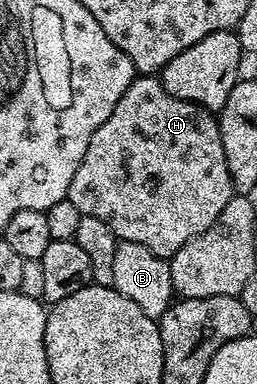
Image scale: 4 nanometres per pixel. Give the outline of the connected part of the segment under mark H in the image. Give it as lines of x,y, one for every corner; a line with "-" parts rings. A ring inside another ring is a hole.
138,74
131,81
127,93
123,93
123,97
119,97
119,105
115,105
115,109
111,109
111,117
107,117
107,121
103,121
103,125
99,125
99,129
95,129
95,133
91,133
91,141
87,141
87,153
83,153
83,161
79,161
79,169
75,169
75,177
71,177
68,199
71,201
71,205
75,205
75,209
79,209
81,216
99,217
99,221
103,221
103,225
110,227
118,240
143,245
147,249
151,249
151,253
155,253
160,259
168,261
179,249
183,249
183,245
187,245
187,241
191,241
199,233
206,231
215,222
219,213
223,213
227,201
233,199
234,194
231,173
227,169
227,157
223,153
221,124
218,116
191,101
171,97
171,93
167,93
167,89
163,89
160,78

